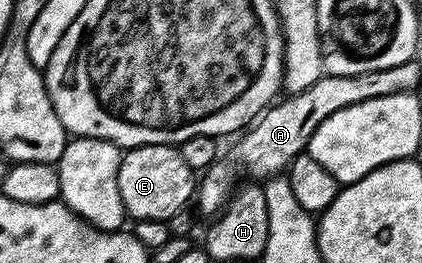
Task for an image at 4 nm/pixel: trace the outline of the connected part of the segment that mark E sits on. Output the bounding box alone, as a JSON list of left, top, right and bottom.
[118,146,194,222]

